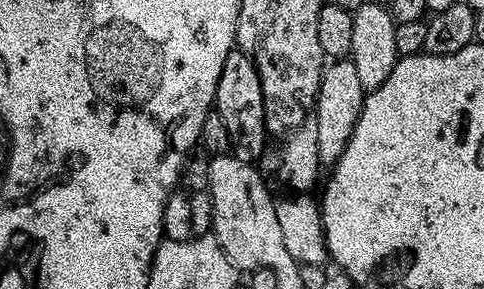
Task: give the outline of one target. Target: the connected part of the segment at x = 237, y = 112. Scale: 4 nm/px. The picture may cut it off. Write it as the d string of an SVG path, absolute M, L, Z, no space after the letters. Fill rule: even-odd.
M237 49L228 53L228 61L224 61L214 101L218 115L224 125L228 125L232 154L245 163L258 161L266 147L268 132L264 117L264 93L260 89L260 73L250 56Z

